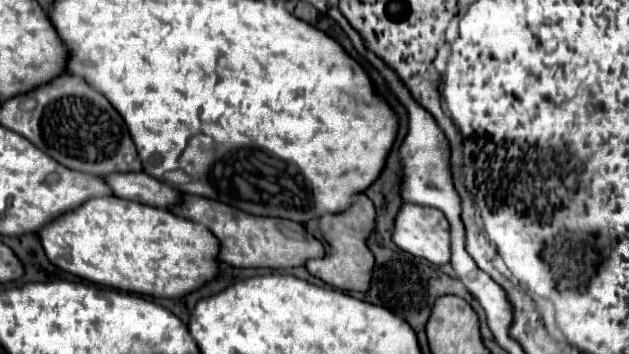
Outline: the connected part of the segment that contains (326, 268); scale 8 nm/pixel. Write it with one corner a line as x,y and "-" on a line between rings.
360,193
354,197
352,205
338,215
326,215
322,219
306,223
306,231
316,235
326,245
326,257
324,259
312,259
308,261
306,269
322,279
324,283
342,289
342,291
368,291
370,289
370,271
374,269
374,255
366,245
366,239
370,237
370,231
374,231
374,219
376,209
372,201

